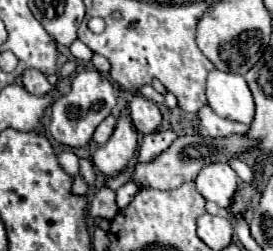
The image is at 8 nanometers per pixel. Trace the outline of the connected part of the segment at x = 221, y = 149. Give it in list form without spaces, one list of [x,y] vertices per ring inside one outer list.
[[[183,135],[183,137],[177,137],[173,141],[173,145],[167,151],[163,151],[161,155],[157,155],[153,161],[137,163],[131,181],[139,189],[147,189],[147,187],[161,189],[161,191],[175,189],[185,181],[193,181],[197,177],[197,173],[201,171],[201,167],[211,165],[211,163],[219,163],[219,161],[225,163],[229,157],[239,155],[243,149],[255,149],[255,147],[257,147],[257,141],[247,139],[243,135],[231,135],[225,139],[213,139],[213,137],[201,137],[201,135],[191,135],[191,137]]]

